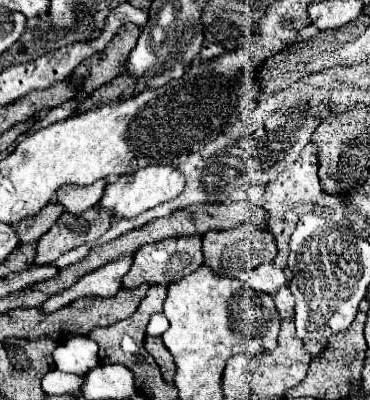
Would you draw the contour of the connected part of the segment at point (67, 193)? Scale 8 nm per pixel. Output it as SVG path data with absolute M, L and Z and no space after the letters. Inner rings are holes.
M98 179L86 187L62 185L62 189L58 189L58 203L62 203L68 213L78 215L100 201L104 187L106 187L106 179Z

